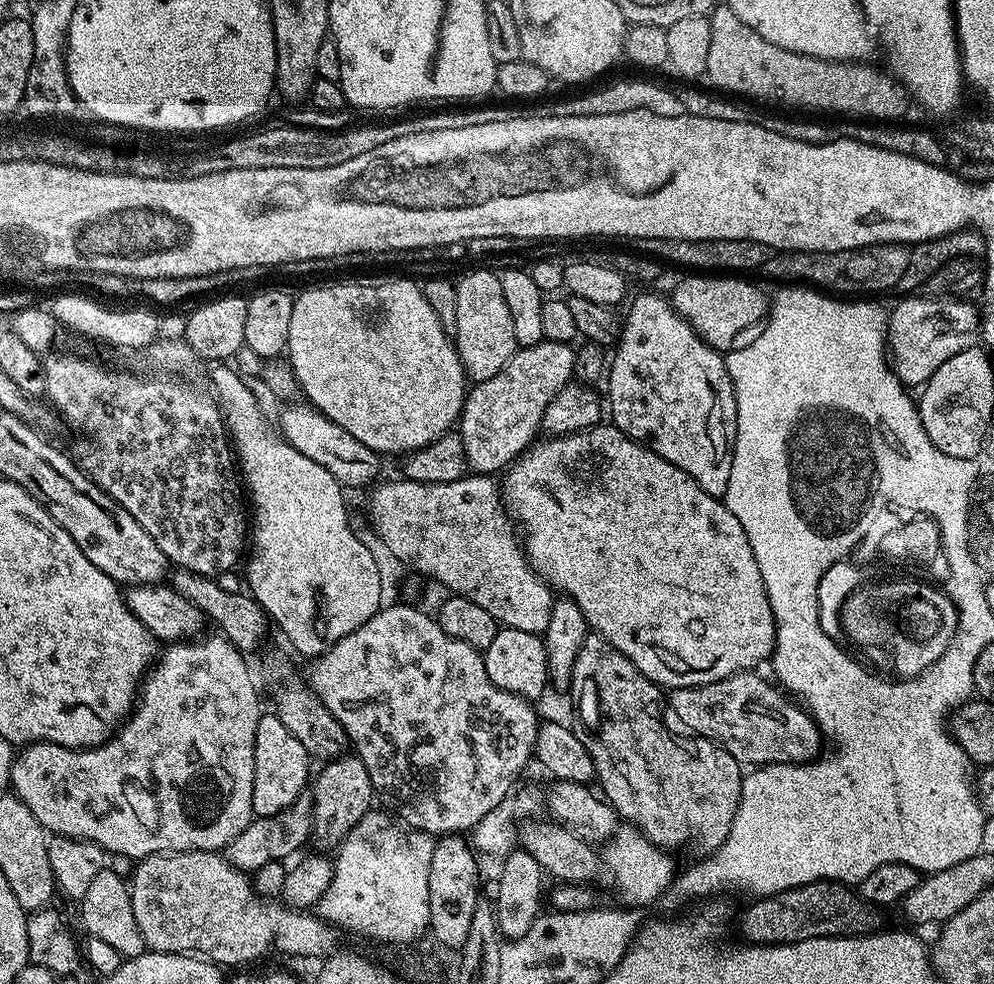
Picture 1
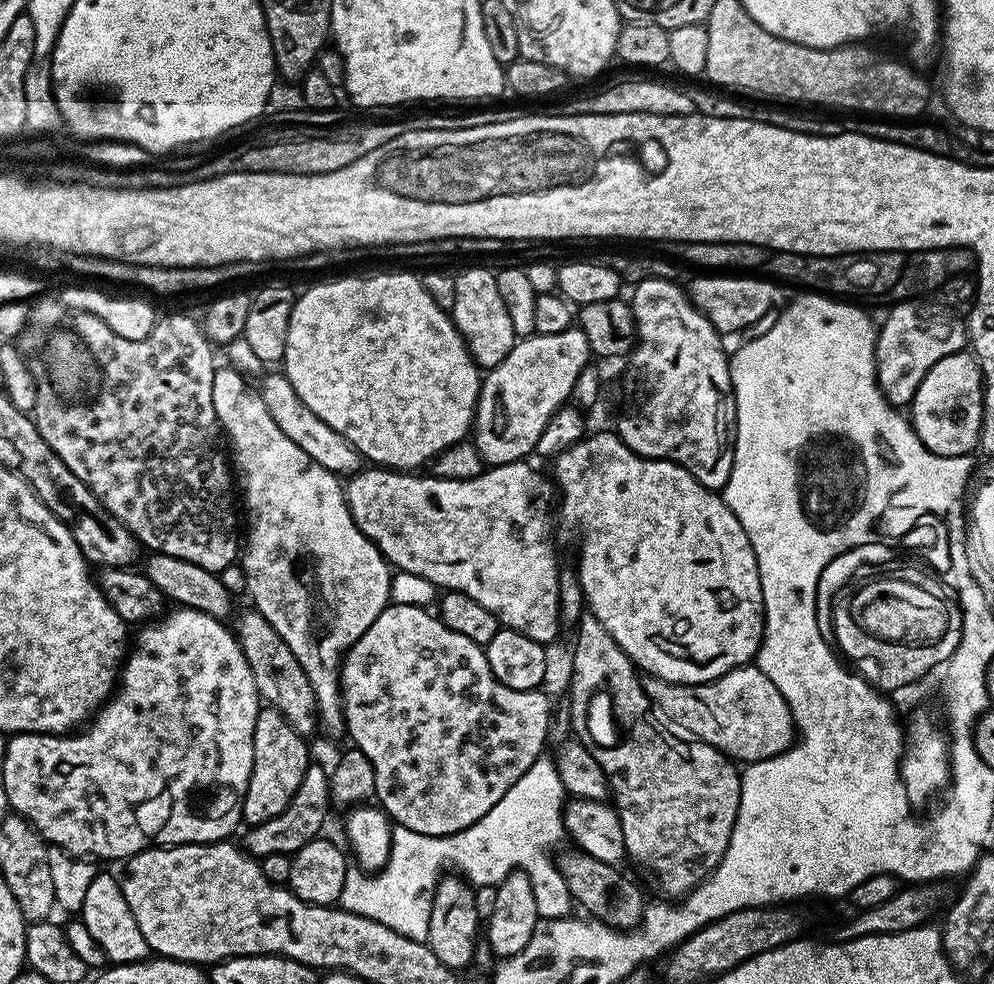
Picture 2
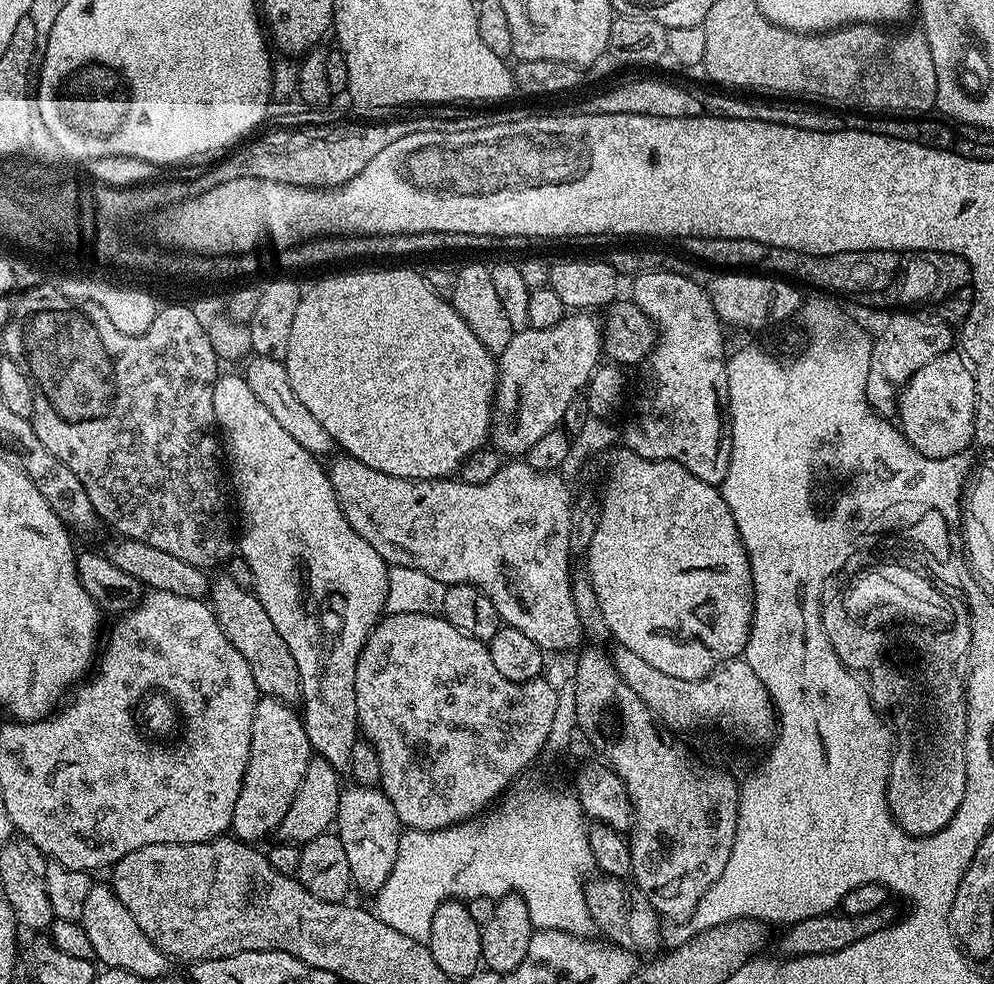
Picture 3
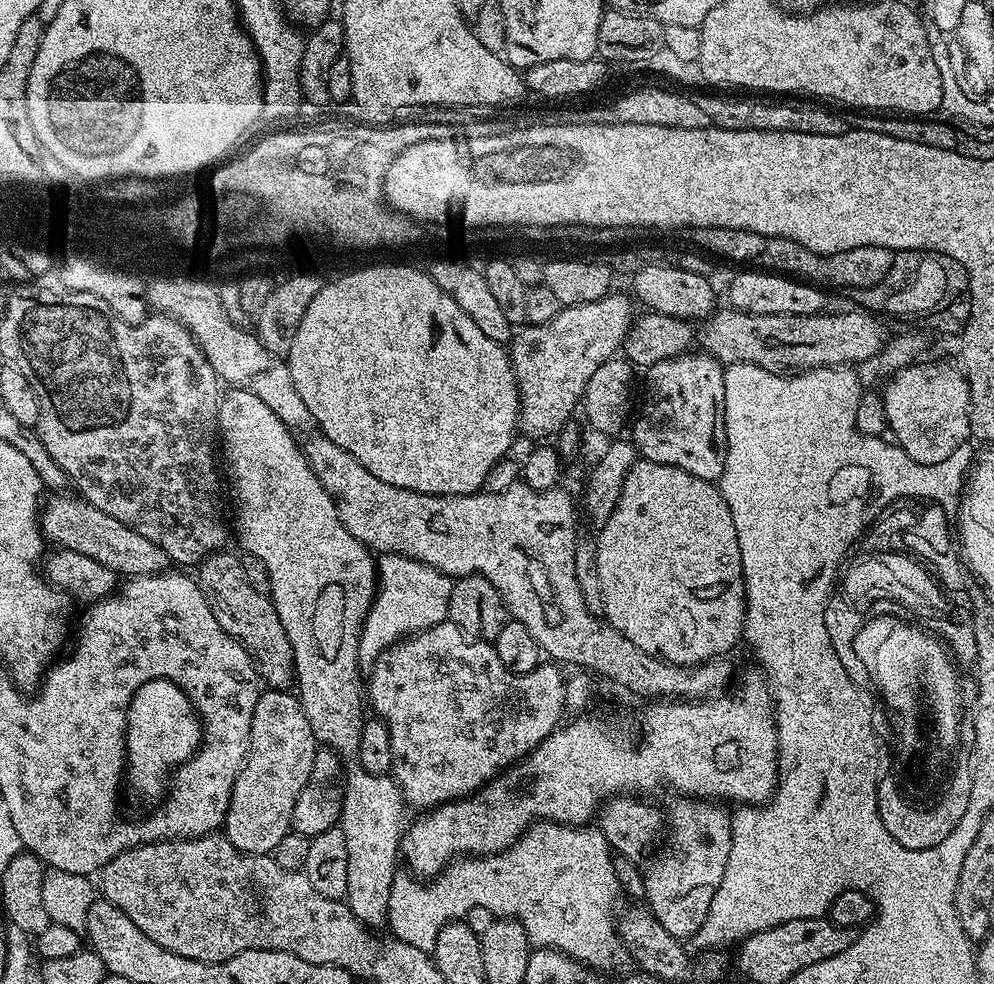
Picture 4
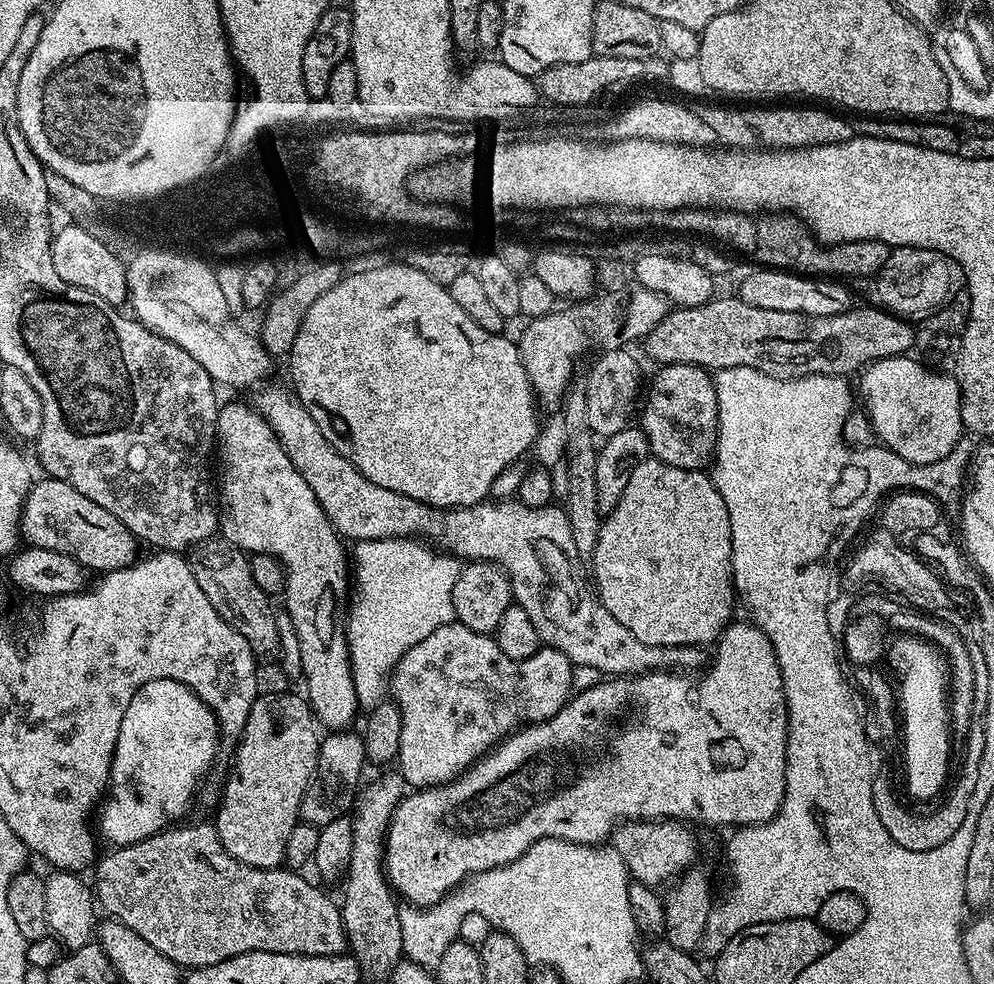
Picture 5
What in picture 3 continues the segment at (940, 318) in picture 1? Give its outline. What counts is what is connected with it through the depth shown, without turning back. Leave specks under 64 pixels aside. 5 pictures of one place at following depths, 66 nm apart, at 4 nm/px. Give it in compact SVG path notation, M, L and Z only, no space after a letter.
M900 310L897 316L888 320L888 325L872 342L870 354L870 370L866 374L866 398L872 411L881 418L892 418L897 415L900 393L910 382L910 378L926 362L934 362L934 358L949 351L954 344L954 332L943 319L927 320L924 316L915 316L915 311Z

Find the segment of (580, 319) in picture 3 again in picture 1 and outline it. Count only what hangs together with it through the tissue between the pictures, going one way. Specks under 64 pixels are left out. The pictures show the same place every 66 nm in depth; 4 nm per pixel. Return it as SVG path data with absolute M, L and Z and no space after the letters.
M545 339L534 346L517 347L510 362L506 362L506 366L502 366L502 370L498 370L498 374L494 374L494 378L486 378L473 383L467 389L464 408L460 412L458 421L458 431L462 438L462 446L466 446L468 467L473 473L503 473L513 460L532 447L541 431L543 415L546 413L551 399L573 379L576 351L577 349L572 344Z

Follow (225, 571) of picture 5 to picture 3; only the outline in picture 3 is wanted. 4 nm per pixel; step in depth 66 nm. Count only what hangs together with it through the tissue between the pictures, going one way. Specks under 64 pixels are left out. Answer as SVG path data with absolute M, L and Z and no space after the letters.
M225 574L213 579L210 584L210 607L216 616L218 626L222 626L222 634L230 638L234 650L246 658L250 666L250 674L254 674L256 689L265 696L273 696L285 702L300 700L300 679L298 666L294 663L294 654L290 654L290 646L282 642L282 634L278 634L274 622L262 610L262 602L258 602L255 591L238 587L232 578Z

